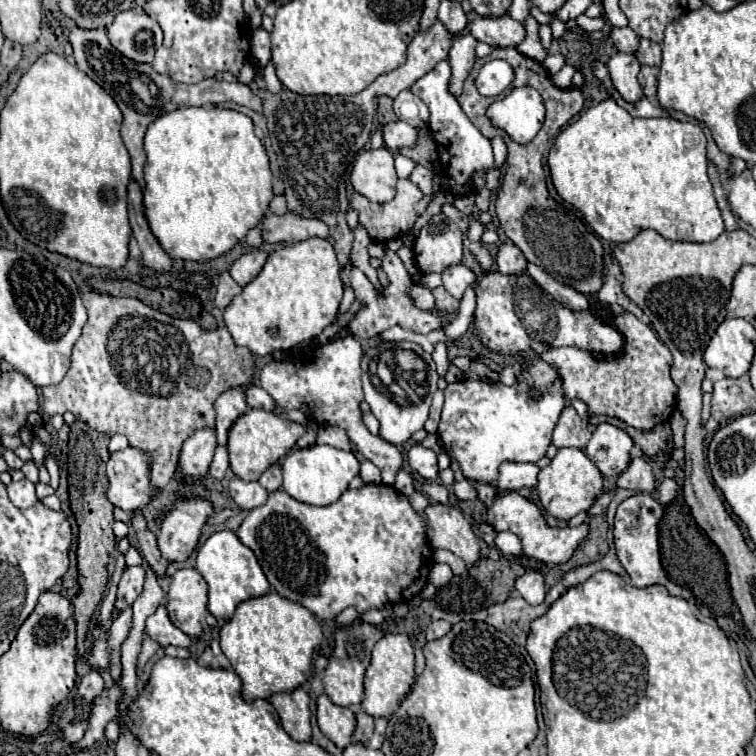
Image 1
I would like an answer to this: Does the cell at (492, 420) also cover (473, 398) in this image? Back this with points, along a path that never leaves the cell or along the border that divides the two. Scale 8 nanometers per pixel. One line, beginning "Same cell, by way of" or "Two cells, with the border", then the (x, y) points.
Same cell, by way of (482, 414), (475, 407)

